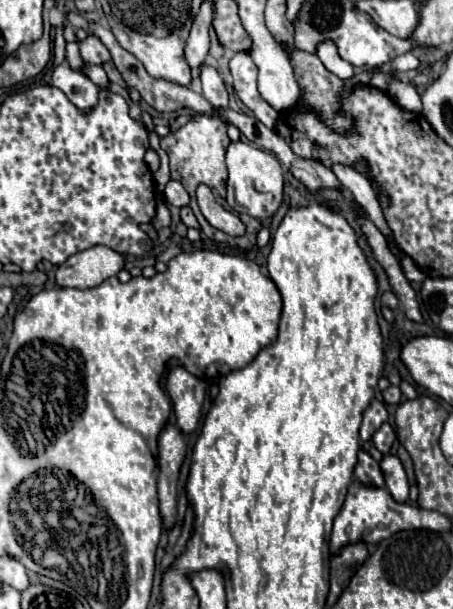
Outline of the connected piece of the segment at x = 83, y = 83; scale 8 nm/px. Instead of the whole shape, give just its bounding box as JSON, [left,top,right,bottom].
[52,61,100,111]

